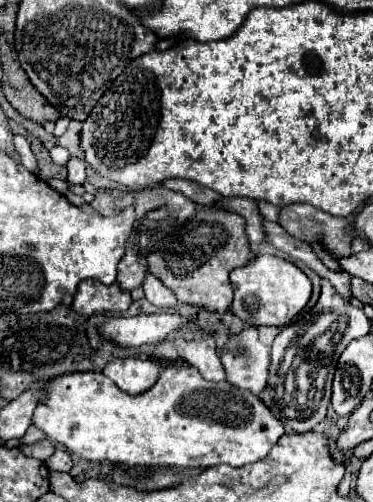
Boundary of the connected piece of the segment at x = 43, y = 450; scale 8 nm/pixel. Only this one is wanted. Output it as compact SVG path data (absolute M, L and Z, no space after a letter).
M41 439L41 441L33 443L33 445L23 445L21 447L21 451L25 453L25 457L35 457L35 459L41 459L41 461L45 461L47 457L51 457L53 449L55 449L53 443L49 443L47 439Z

